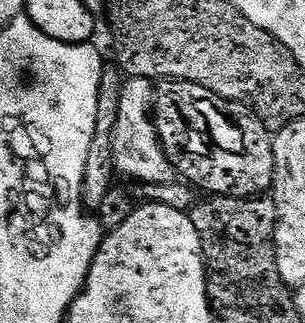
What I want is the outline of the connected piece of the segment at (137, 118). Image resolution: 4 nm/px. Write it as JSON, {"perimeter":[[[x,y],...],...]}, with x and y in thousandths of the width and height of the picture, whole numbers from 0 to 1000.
{"perimeter":[[[413,241],[400,257],[380,396],[367,421],[367,495],[390,542],[416,539],[452,570],[551,570],[574,560],[577,529],[518,430],[518,396],[498,362],[511,266],[485,241]]]}

